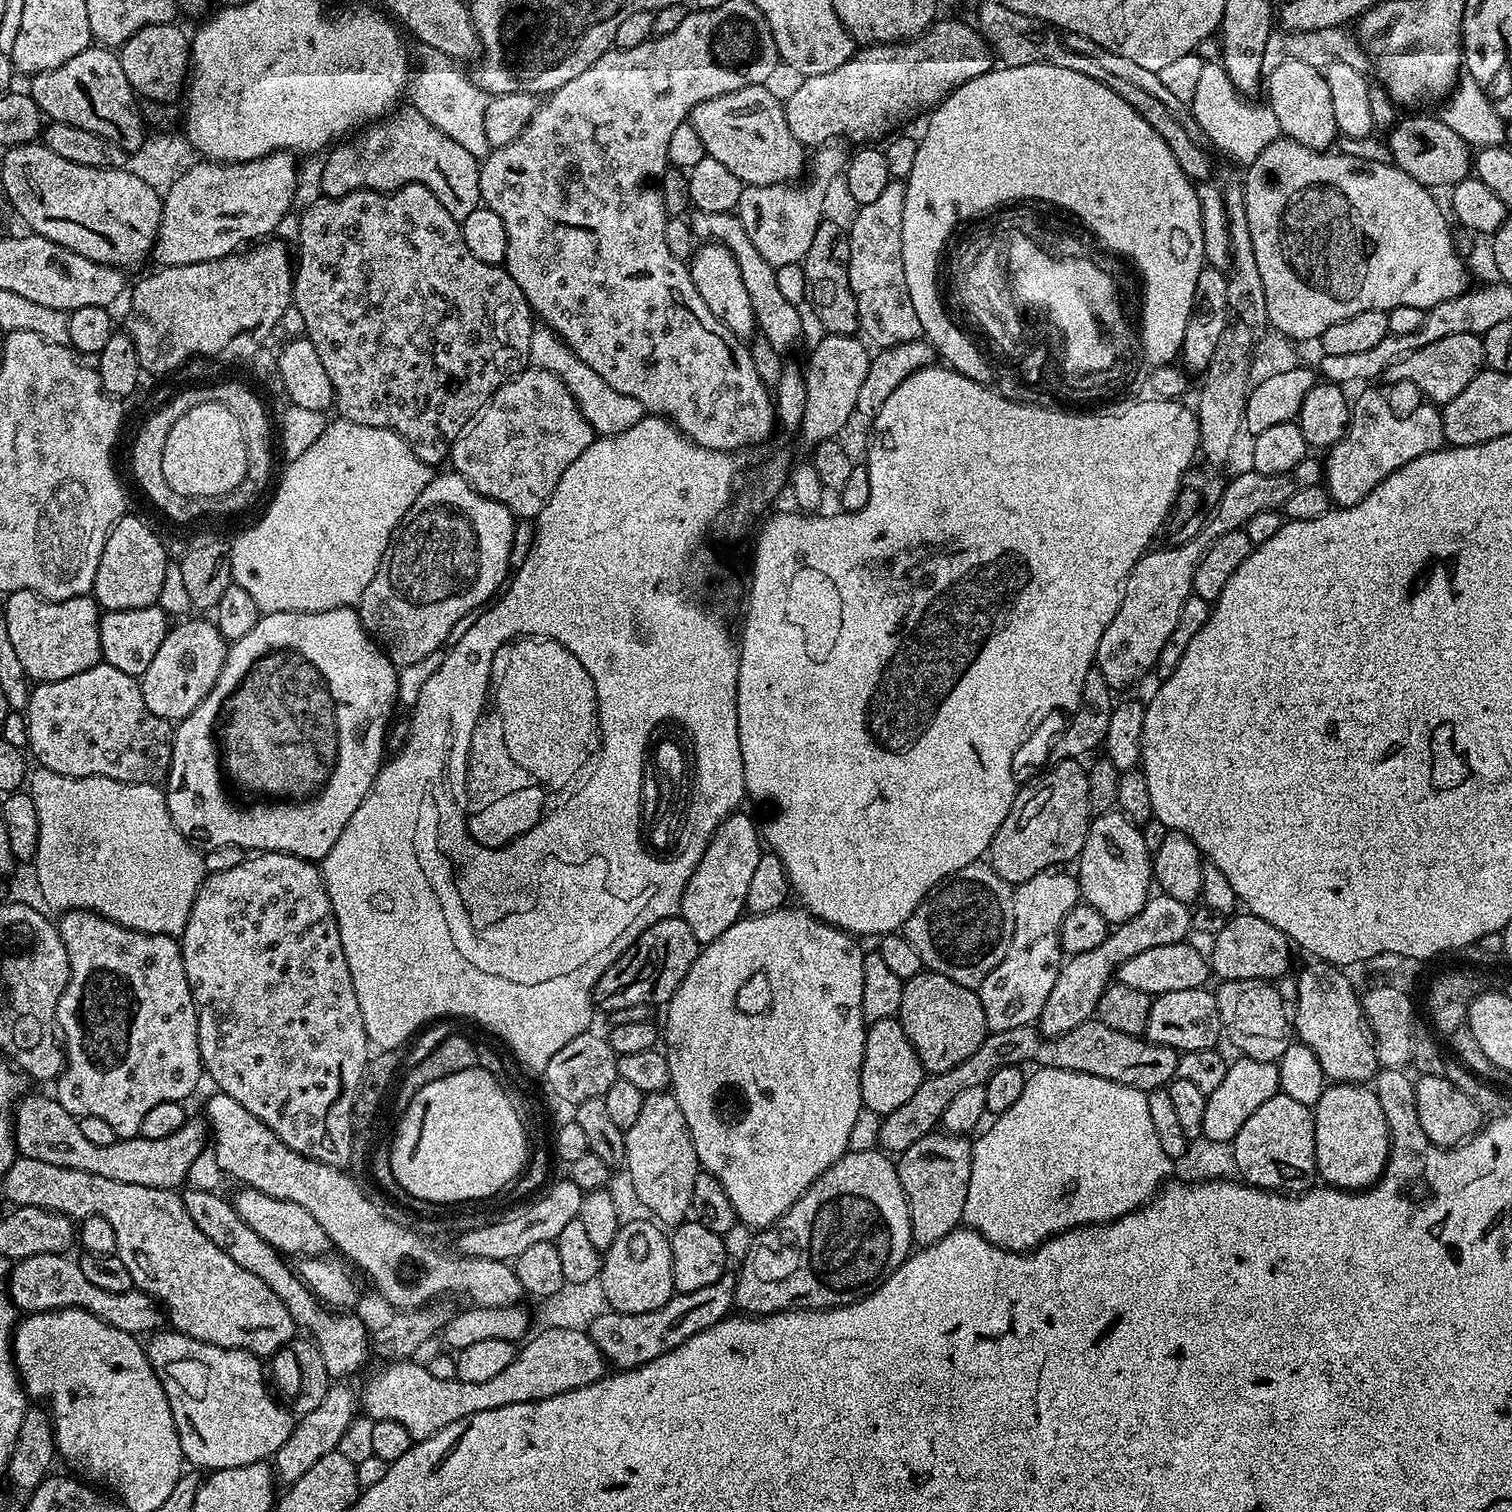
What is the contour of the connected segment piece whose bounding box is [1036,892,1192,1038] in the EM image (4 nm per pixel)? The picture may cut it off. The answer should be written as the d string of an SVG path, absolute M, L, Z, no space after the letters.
M1161 892L1151 895L1146 906L1134 918L1109 931L1101 945L1083 954L1071 956L1061 965L1053 989L1050 990L1036 1023L1040 1034L1049 1038L1060 1036L1091 1019L1096 1013L1098 999L1113 981L1122 962L1150 950L1151 947L1183 943L1187 939L1186 934L1191 933L1191 930L1189 905Z

